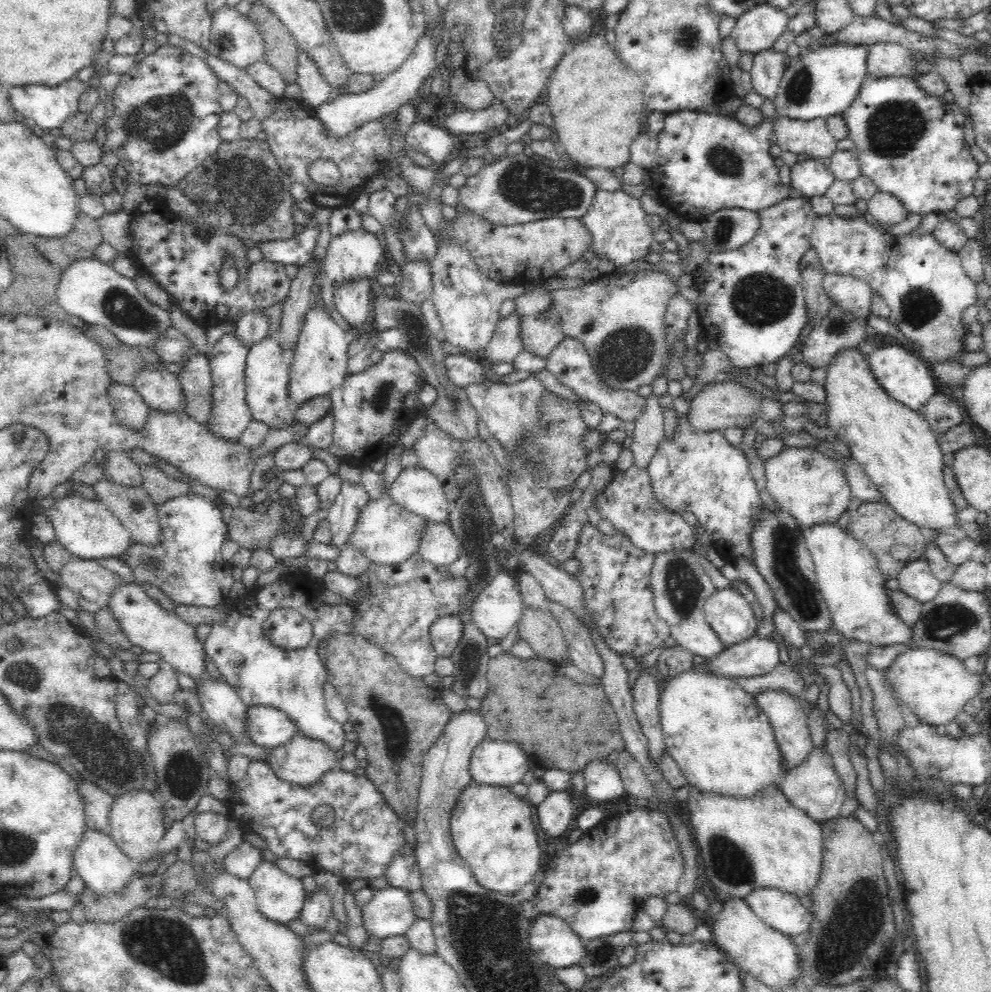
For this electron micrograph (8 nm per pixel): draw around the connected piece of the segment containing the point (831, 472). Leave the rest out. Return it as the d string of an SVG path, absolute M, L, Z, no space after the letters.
M786 446L780 453L763 460L766 488L775 504L780 509L790 513L803 527L815 525L817 522L835 523L841 514L847 510L851 492L844 478L839 463L832 457L826 457L822 451L812 448L794 448Z

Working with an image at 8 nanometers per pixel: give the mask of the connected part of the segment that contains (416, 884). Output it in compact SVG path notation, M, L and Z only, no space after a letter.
M405 845L398 857L390 864L386 874L390 886L416 891L422 889L420 867L415 852Z

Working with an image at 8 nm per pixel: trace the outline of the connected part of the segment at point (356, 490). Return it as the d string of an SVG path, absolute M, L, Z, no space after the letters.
M345 481L342 482L340 494L336 500L329 506L327 521L330 523L331 539L330 546L336 550L349 541L349 536L356 528L362 508L369 501L367 492L359 482L357 485L350 485Z

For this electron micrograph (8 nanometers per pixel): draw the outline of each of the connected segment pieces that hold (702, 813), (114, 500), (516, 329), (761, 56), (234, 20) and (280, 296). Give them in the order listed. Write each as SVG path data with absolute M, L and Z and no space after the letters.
M769 787L762 795L754 798L728 798L710 795L690 788L688 820L692 826L692 836L700 848L700 860L704 870L718 890L744 898L758 888L777 888L796 898L808 896L818 886L823 860L824 837L821 824L809 818L802 810L795 808L780 789Z
M100 480L92 484L100 501L102 501L112 514L120 520L131 534L134 543L146 546L158 546L162 542L162 527L158 518L157 507L151 503L143 487L120 486L107 480Z
M514 311L500 318L491 342L481 355L481 361L490 365L496 362L510 363L522 350L525 349L521 340L521 317Z
M773 47L754 53L749 72L752 92L760 95L763 101L775 102L777 90L787 65L786 60L784 53Z
M226 4L213 12L210 38L209 54L238 68L263 59L265 48L260 31L236 7Z
M264 258L250 265L246 284L255 300L255 307L262 309L285 301L291 280L286 276L283 264Z

